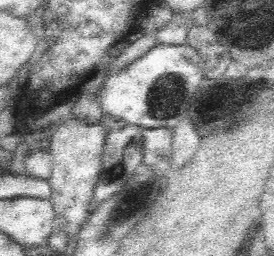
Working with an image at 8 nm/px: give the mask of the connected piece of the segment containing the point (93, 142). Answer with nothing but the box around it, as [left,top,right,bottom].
[47,119,106,237]

